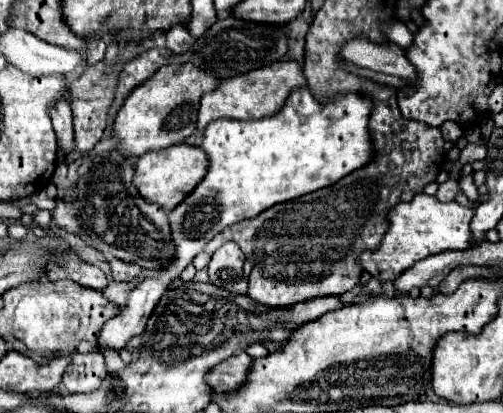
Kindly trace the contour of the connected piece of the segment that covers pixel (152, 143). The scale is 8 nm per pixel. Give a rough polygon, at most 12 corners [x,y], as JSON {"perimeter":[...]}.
{"perimeter":[[164,65],[114,119],[120,151],[140,157],[196,129],[218,77]]}

